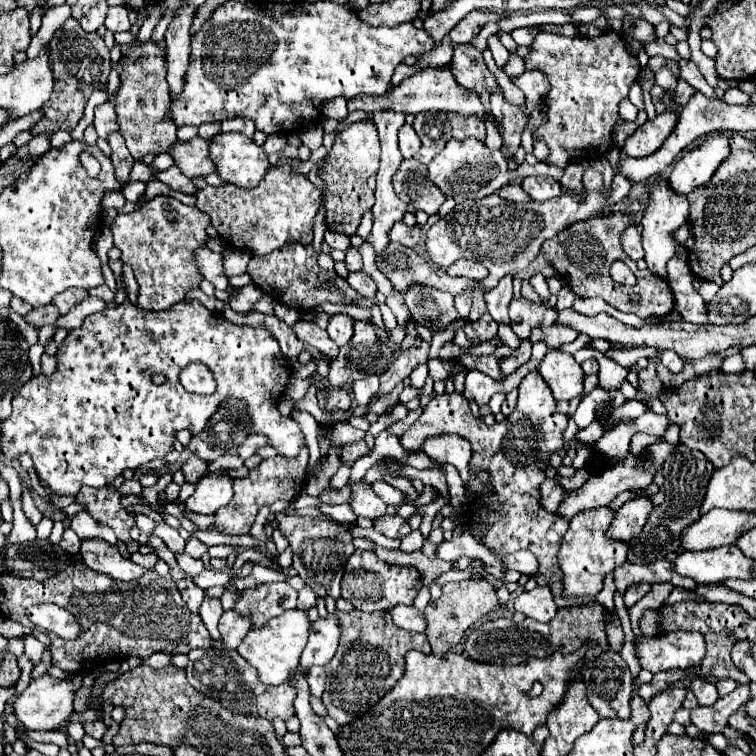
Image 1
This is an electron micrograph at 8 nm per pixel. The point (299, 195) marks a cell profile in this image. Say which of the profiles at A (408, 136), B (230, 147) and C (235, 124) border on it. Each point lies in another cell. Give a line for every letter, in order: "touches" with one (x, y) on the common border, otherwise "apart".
A: apart
B: touches (249, 188)
C: apart

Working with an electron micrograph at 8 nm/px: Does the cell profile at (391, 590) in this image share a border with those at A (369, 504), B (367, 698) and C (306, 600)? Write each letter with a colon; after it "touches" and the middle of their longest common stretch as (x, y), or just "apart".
A: apart
B: touches (372, 611)
C: apart

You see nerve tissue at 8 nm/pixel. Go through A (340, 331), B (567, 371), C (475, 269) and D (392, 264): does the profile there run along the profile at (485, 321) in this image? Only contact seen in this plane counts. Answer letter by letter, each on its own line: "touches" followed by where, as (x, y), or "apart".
A: apart
B: apart
C: apart
D: touches (479, 316)

